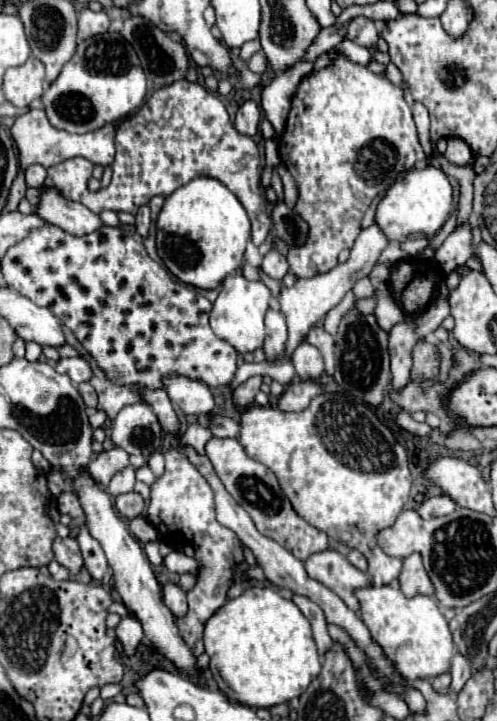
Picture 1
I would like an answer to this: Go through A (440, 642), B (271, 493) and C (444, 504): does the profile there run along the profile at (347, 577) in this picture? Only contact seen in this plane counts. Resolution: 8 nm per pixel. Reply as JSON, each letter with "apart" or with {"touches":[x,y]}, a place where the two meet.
{"A":{"touches":[357,597]},"B":{"touches":[316,552]},"C":"apart"}

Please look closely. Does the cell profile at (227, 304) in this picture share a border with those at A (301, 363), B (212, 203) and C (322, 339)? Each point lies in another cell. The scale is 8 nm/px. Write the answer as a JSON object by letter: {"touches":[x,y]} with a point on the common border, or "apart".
{"A":"apart","B":{"touches":[229,275]},"C":"apart"}

